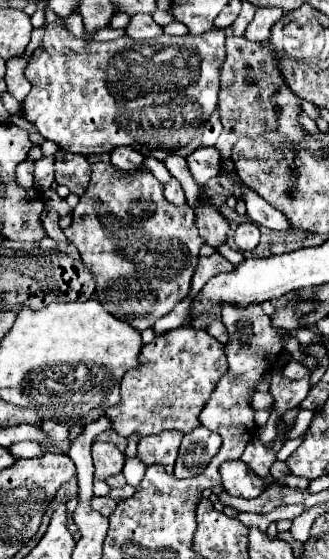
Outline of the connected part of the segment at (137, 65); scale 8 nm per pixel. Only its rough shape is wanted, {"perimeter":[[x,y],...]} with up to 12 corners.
{"perimeter":[[63,17],[21,113],[69,153],[187,157],[225,33],[89,43]]}

